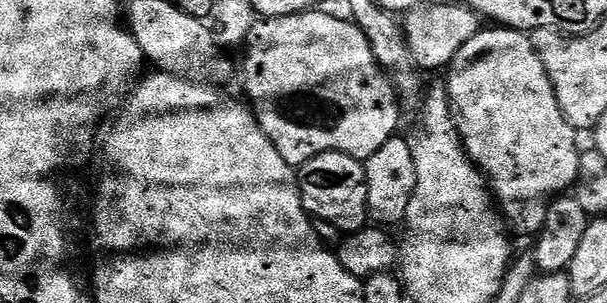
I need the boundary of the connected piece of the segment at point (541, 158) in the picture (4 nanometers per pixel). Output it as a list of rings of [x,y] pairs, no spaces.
[[[483,28],[479,30],[460,52],[456,52],[450,61],[448,75],[448,93],[450,109],[454,111],[454,120],[458,135],[462,137],[462,146],[466,149],[474,165],[482,171],[505,225],[515,235],[531,234],[537,236],[542,232],[542,225],[550,211],[550,203],[555,198],[565,195],[566,190],[575,185],[580,168],[579,135],[574,126],[568,124],[560,108],[560,100],[554,91],[552,80],[544,68],[544,60],[534,47],[533,37],[529,33],[509,28]]]

